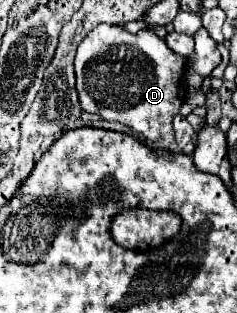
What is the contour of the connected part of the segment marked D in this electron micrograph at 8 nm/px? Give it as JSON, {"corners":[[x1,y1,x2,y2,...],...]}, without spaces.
{"corners":[[97,25,75,55,77,93,81,109,99,113,107,121,119,121,141,133,153,149,169,149,175,143,173,117,187,95,185,61,175,55,151,29,127,33,119,25]]}

